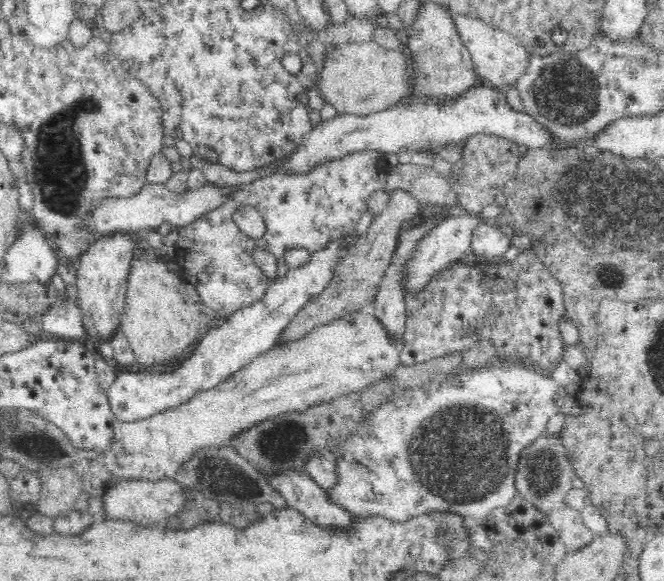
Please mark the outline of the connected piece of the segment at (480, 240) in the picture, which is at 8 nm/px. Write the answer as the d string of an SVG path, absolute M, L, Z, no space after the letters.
M487 221L477 227L473 241L474 250L477 250L478 255L494 256L497 260L512 244L510 236L507 236L496 223Z

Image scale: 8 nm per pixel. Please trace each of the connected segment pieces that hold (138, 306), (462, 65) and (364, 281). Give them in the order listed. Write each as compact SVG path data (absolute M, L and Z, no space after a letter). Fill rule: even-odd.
M142 253L132 258L127 274L125 310L120 315L118 331L126 334L135 358L143 369L164 367L169 361L190 351L199 341L196 318L200 316L198 304L182 288L179 274L172 274L168 266L150 253Z
M424 1L415 12L408 29L409 44L407 51L411 56L412 70L416 70L414 91L410 97L440 97L449 99L466 92L477 79L470 51L457 34L454 14L444 5Z
M396 190L389 192L389 197L390 201L386 209L372 219L367 233L356 239L356 246L348 250L349 254L344 256L342 263L336 268L334 278L330 280L328 286L312 297L294 315L289 326L280 334L276 344L288 344L302 339L316 326L322 326L322 323L330 322L346 311L371 309L382 275L392 262L398 230L402 230L402 226L408 224L419 212L420 202L409 193Z

